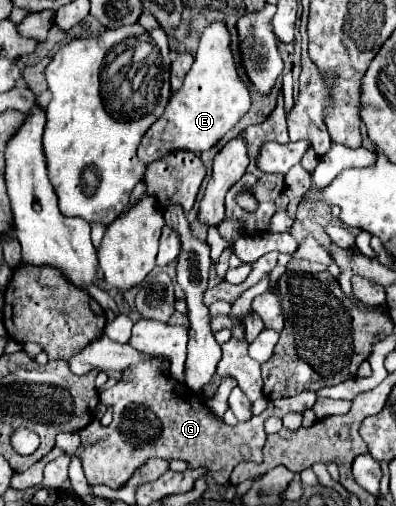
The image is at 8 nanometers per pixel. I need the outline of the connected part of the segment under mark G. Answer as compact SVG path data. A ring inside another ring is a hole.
M146 359L122 371L122 379L102 393L102 399L112 405L112 423L108 427L86 425L86 429L80 429L78 449L70 455L62 455L50 461L44 467L44 489L60 489L60 485L68 479L68 465L74 457L82 459L82 469L90 485L108 485L112 489L120 489L132 477L132 473L152 457L166 461L182 459L188 463L188 469L204 467L208 475L224 485L228 483L230 473L238 463L262 463L264 419L268 415L288 411L300 413L310 409L316 401L314 391L276 399L268 403L268 409L262 415L254 415L250 421L230 427L222 419L214 417L214 413L210 413L208 405L204 405L198 393L186 389L186 385L176 381L170 371L162 371L160 365L160 359Z

